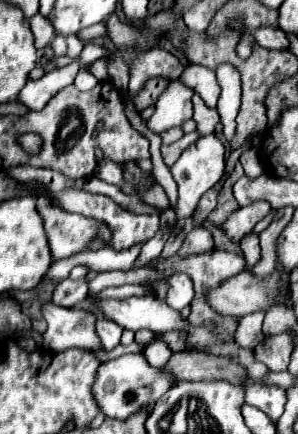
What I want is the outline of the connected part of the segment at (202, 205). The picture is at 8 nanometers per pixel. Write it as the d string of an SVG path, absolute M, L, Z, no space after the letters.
M222 181L214 189L210 189L210 191L206 191L202 195L202 199L200 199L198 207L196 207L196 221L198 221L198 225L202 225L206 221L206 217L210 215L210 211L216 207L216 197L218 197L220 187L222 187Z

